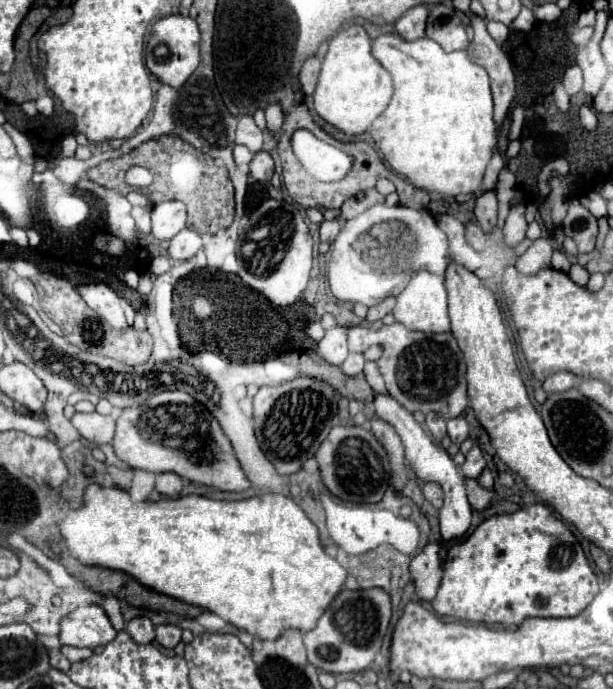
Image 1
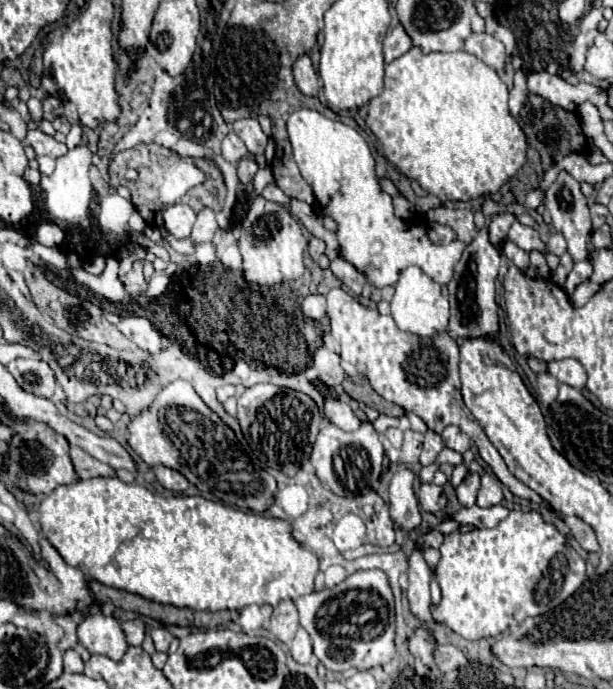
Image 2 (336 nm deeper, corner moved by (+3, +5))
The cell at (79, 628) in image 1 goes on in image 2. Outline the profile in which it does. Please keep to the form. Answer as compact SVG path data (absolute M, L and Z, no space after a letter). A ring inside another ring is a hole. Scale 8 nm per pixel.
M99 603L89 605L89 609L85 609L83 615L85 619L77 627L79 643L89 653L121 659L127 649L127 641L119 621L113 615L105 615Z

